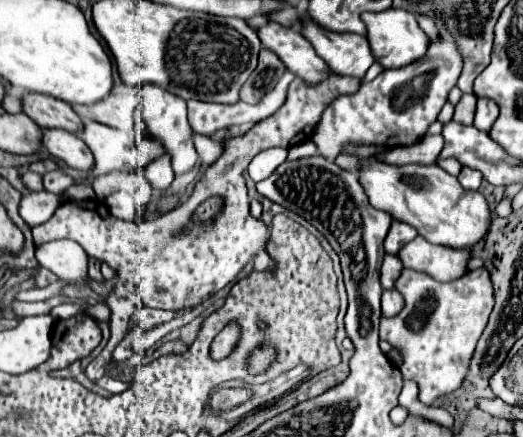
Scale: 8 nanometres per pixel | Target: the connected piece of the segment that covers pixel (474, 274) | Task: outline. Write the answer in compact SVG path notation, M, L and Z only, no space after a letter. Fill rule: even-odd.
M404 268L396 282L396 290L400 294L418 296L406 304L402 314L380 320L380 338L402 350L404 364L400 366L400 372L404 380L416 382L418 400L432 406L436 398L462 386L476 350L476 342L494 308L494 286L486 268L472 270L450 282L438 282L426 272Z

